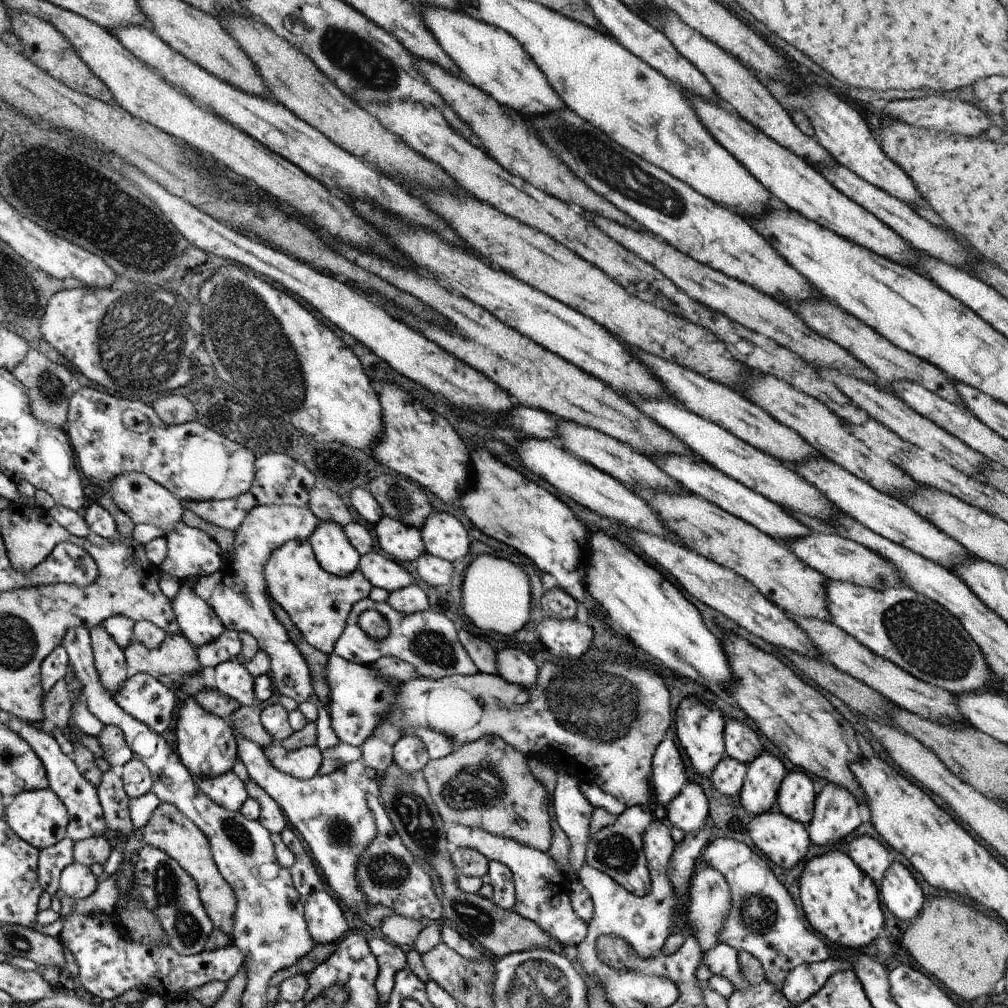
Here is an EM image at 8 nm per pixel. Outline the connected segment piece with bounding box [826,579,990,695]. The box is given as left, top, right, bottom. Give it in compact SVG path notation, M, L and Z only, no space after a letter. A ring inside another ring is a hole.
M826 579L826 604L832 623L851 634L860 644L869 648L875 655L890 660L920 680L946 689L953 695L966 692L982 692L981 689L990 684L990 668L980 647L962 626L958 618L950 611L930 600L924 594L914 592L912 588L890 588L890 590L874 590L864 588L848 581Z

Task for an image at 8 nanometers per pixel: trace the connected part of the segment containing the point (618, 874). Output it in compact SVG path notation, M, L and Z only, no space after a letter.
M651 806L627 807L624 813L616 817L615 823L591 836L585 853L585 864L608 874L609 878L620 884L627 892L638 897L647 896L651 890L651 879L642 849L641 836L653 820L654 812Z

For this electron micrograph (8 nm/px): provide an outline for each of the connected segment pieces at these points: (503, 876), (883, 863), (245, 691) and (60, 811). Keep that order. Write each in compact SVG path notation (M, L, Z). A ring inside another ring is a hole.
M490 861L487 874L490 876L490 886L493 889L491 902L501 910L515 910L517 899L515 898L513 873L504 863Z
M859 836L848 844L848 856L870 878L879 884L890 864L888 850L877 839Z
M236 660L215 667L216 690L242 707L251 706L256 699L255 680Z
M35 789L15 795L6 802L3 819L7 826L27 844L34 846L39 851L53 846L68 836L70 816L68 808L61 798L49 789Z

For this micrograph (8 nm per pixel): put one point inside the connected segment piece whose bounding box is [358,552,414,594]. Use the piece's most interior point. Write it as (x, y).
(389, 575)

